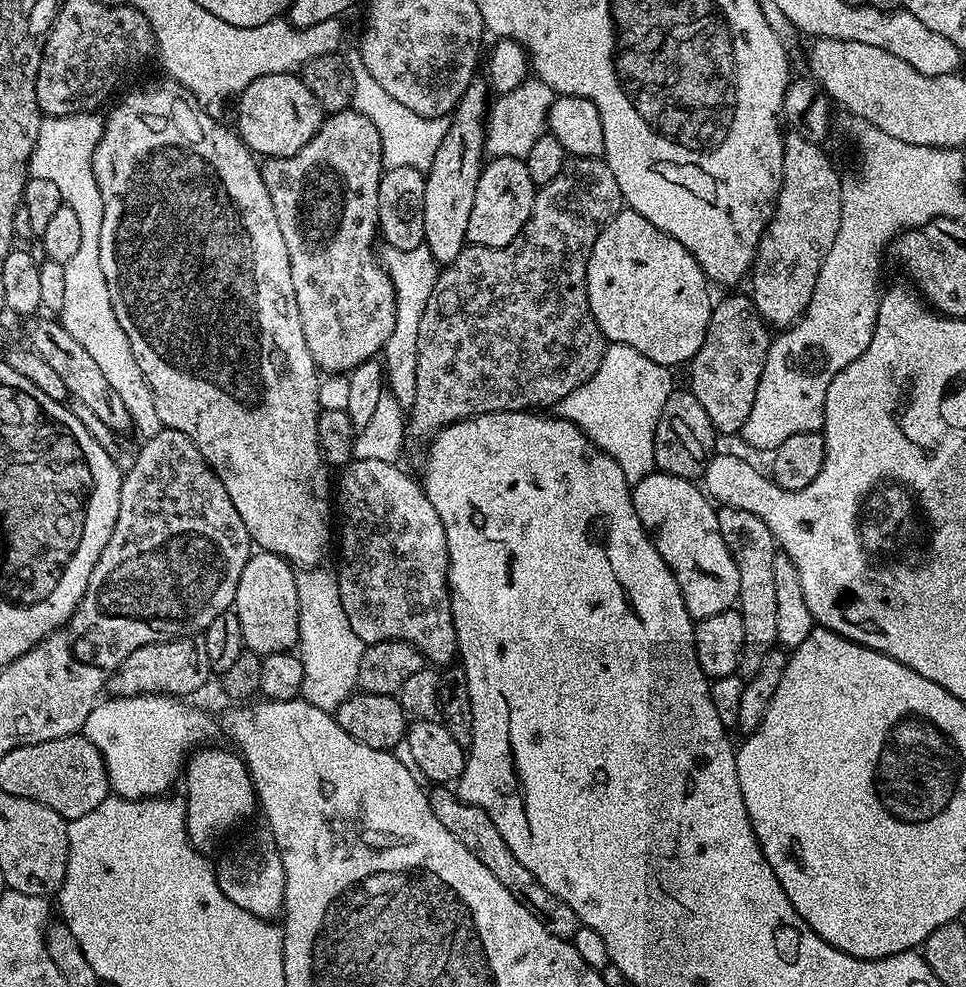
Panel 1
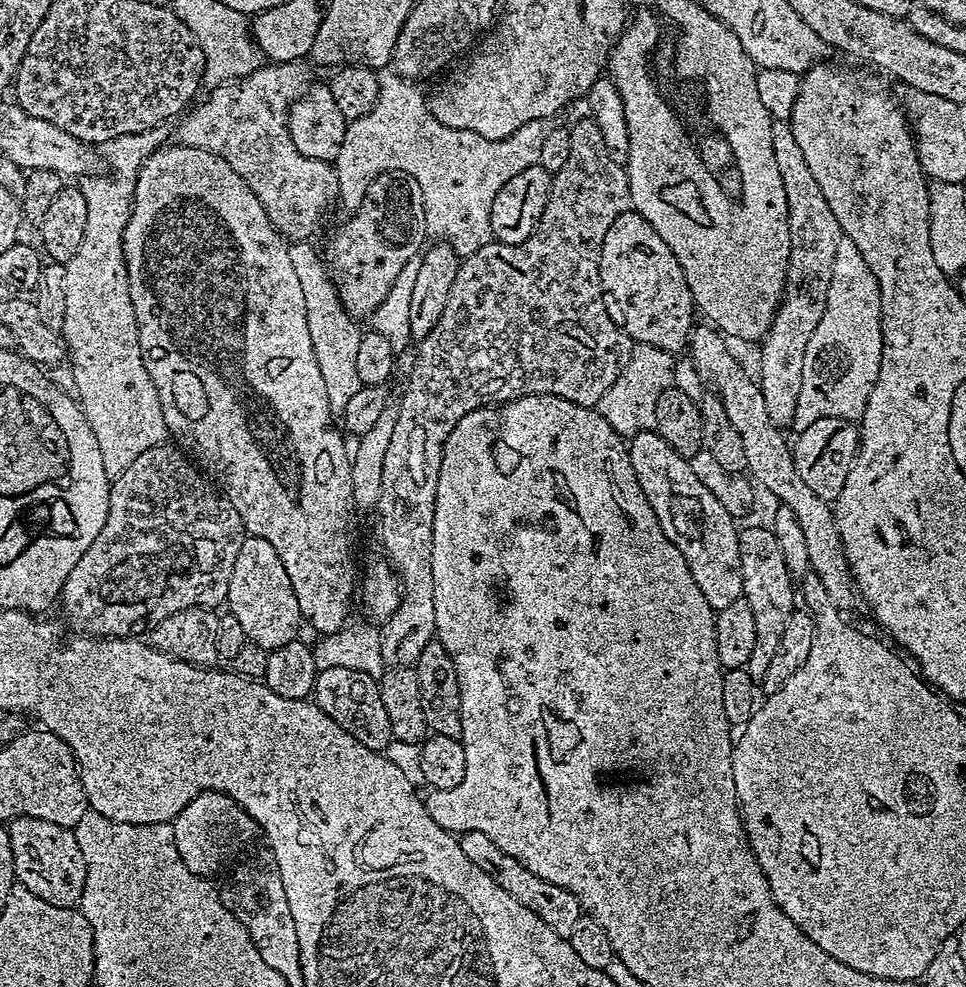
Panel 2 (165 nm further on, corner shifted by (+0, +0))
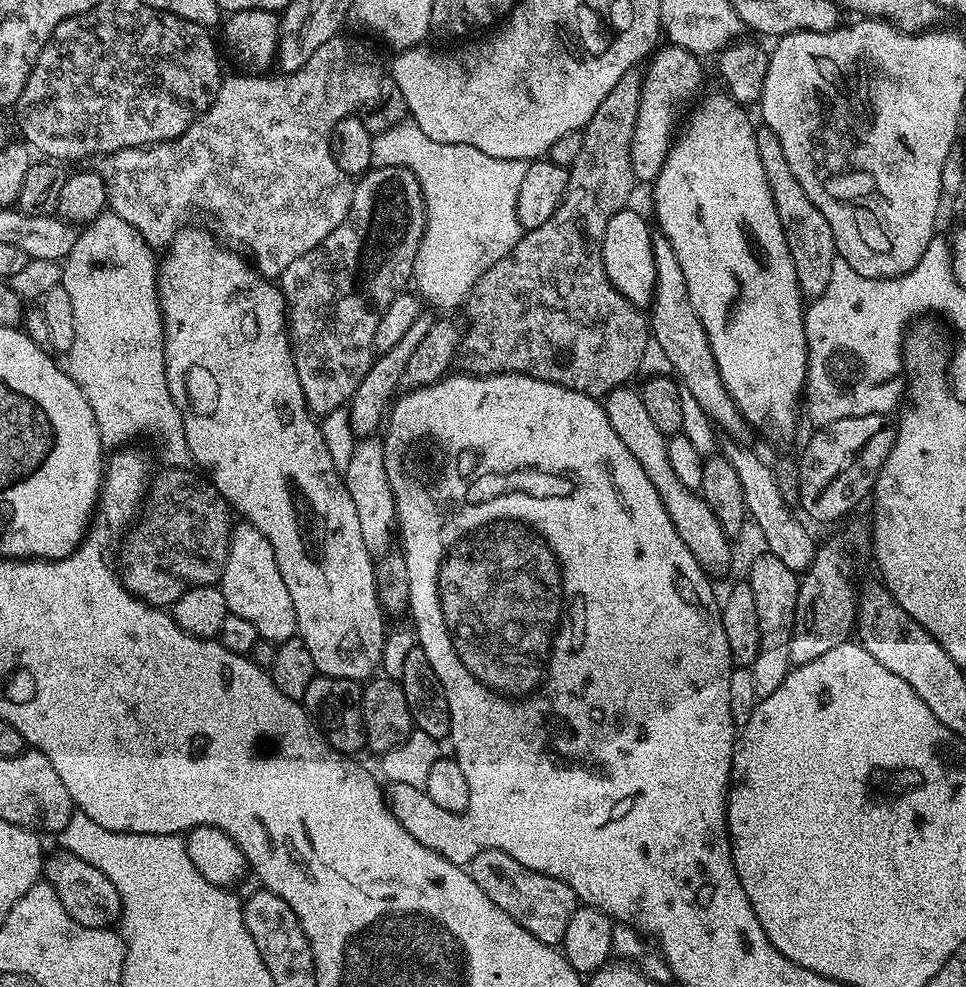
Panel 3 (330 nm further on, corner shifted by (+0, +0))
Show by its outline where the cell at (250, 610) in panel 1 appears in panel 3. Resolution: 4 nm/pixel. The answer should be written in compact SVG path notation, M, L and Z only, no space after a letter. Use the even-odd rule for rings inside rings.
M240 522L233 527L232 535L228 537L228 557L218 586L226 598L229 613L246 618L246 622L258 630L260 639L279 642L297 635L290 590L286 590L286 582L282 582L282 574L278 570L270 542L253 524Z

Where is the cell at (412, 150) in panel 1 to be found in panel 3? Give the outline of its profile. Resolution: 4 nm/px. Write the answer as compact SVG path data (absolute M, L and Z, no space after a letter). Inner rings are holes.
M405 118L398 126L390 126L390 130L373 135L372 163L377 168L402 166L410 170L414 178L418 178L424 195L426 226L422 242L418 246L418 254L414 254L414 288L427 303L429 300L436 308L459 309L467 301L478 278L482 278L482 274L486 274L486 270L490 270L494 262L506 258L506 254L510 254L510 250L514 250L514 246L520 241L522 229L516 213L518 189L522 186L529 161L490 158L490 154L482 154L482 150L474 146L434 142L426 138L422 130L418 130L411 118Z

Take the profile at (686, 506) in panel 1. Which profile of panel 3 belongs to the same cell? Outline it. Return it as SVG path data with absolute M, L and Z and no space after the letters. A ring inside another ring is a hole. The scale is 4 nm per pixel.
M632 386L615 388L603 397L602 403L610 418L610 426L614 426L614 434L618 434L618 438L622 438L630 454L634 454L634 458L642 462L646 478L654 482L654 490L658 490L658 498L662 498L662 506L666 506L666 514L670 514L674 530L678 530L678 538L686 542L690 554L694 554L694 558L705 572L715 574L726 571L732 564L733 541L722 530L718 518L714 516L714 510L710 510L699 491L684 486L678 474L674 474L668 453L669 437L664 436L662 430L658 430L658 425L650 419L639 391Z

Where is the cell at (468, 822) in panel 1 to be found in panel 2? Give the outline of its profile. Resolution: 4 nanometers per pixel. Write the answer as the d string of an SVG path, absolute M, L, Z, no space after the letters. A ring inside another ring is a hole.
M466 832L459 837L459 842L462 846L462 854L466 854L466 858L474 862L474 866L479 866L485 874L490 874L490 878L494 878L494 882L498 882L498 886L502 886L502 890L506 890L510 898L522 902L526 910L534 910L534 914L538 914L538 918L542 918L542 922L546 922L546 926L550 926L554 934L568 936L574 930L582 913L578 898L574 898L570 890L562 890L562 886L554 886L554 882L546 882L546 878L538 878L538 874L530 874L530 870L526 870L522 862L498 850L498 846L494 846L494 842L486 838L486 834Z

